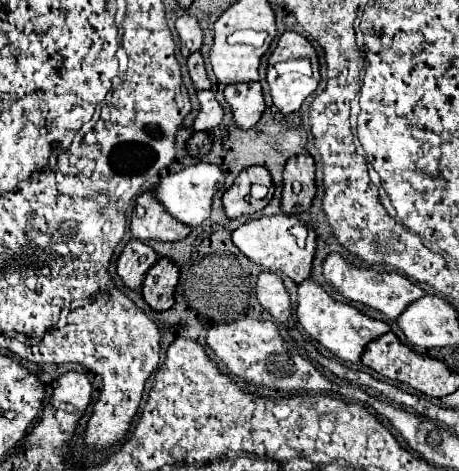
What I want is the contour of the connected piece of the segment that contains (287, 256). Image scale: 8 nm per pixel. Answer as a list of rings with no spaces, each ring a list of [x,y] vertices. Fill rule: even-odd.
[[[279,214],[269,218],[257,218],[243,226],[239,226],[233,232],[233,244],[255,264],[271,270],[271,272],[283,272],[287,274],[295,284],[301,284],[309,278],[311,272],[311,260],[315,254],[315,232],[309,230],[309,236],[305,240],[305,248],[301,248],[295,240],[295,236],[289,232],[291,228],[291,216]]]

